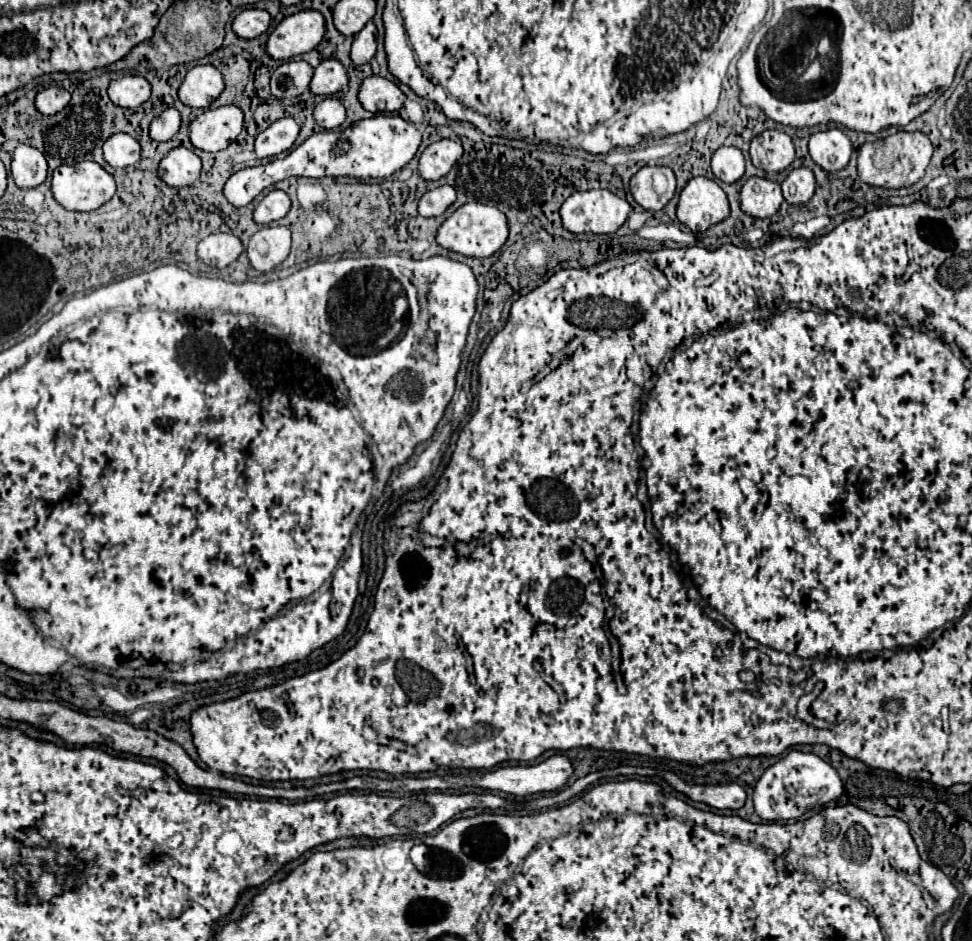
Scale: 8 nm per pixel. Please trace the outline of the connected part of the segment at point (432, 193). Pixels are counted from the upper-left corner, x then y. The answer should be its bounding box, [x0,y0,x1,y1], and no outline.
[418,186,456,216]

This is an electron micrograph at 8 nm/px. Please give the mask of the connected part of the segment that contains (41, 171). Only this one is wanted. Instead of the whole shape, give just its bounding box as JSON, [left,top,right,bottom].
[12,144,48,188]

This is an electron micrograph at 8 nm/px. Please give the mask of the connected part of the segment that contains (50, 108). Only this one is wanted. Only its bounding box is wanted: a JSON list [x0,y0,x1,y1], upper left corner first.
[36,86,70,116]

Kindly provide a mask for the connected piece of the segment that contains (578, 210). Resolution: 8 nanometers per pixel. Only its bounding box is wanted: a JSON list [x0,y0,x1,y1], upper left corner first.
[560,190,630,234]

